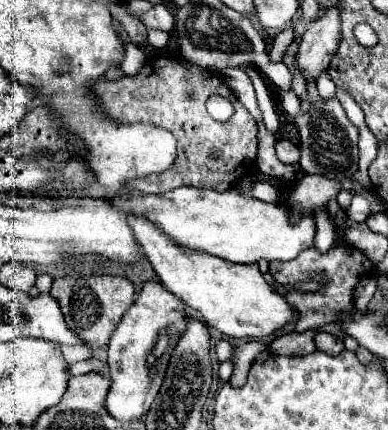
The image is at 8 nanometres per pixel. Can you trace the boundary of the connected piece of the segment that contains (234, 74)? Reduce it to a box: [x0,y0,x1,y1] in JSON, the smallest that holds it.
[221,69,263,123]

